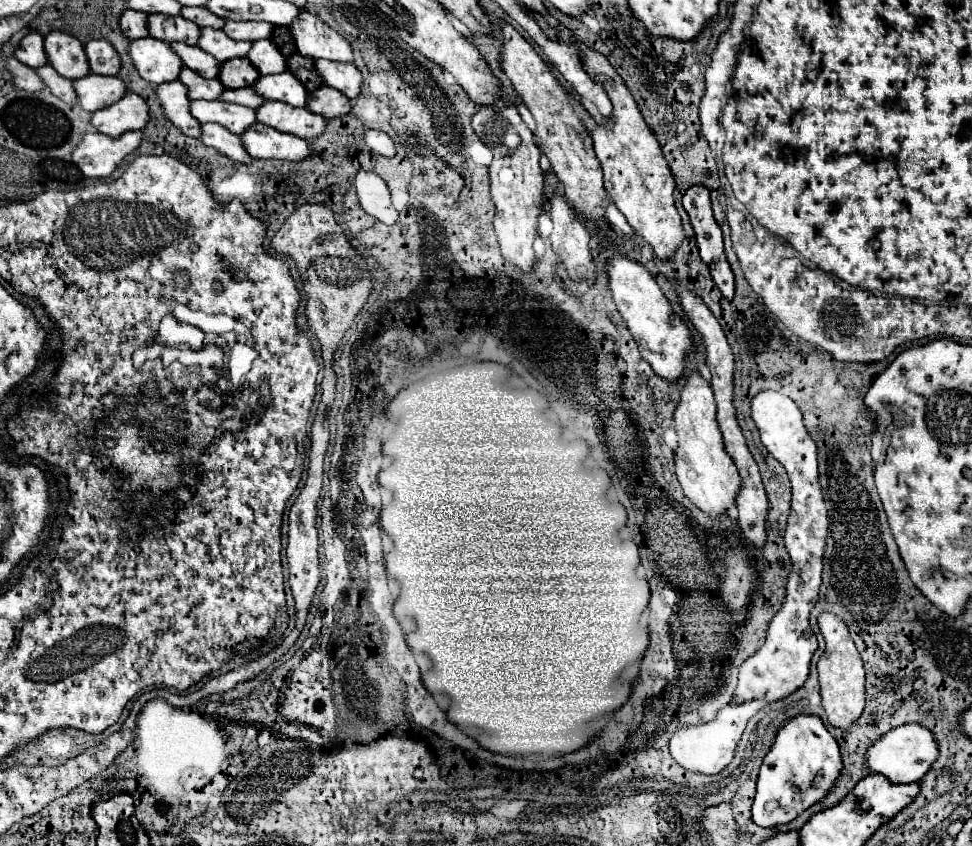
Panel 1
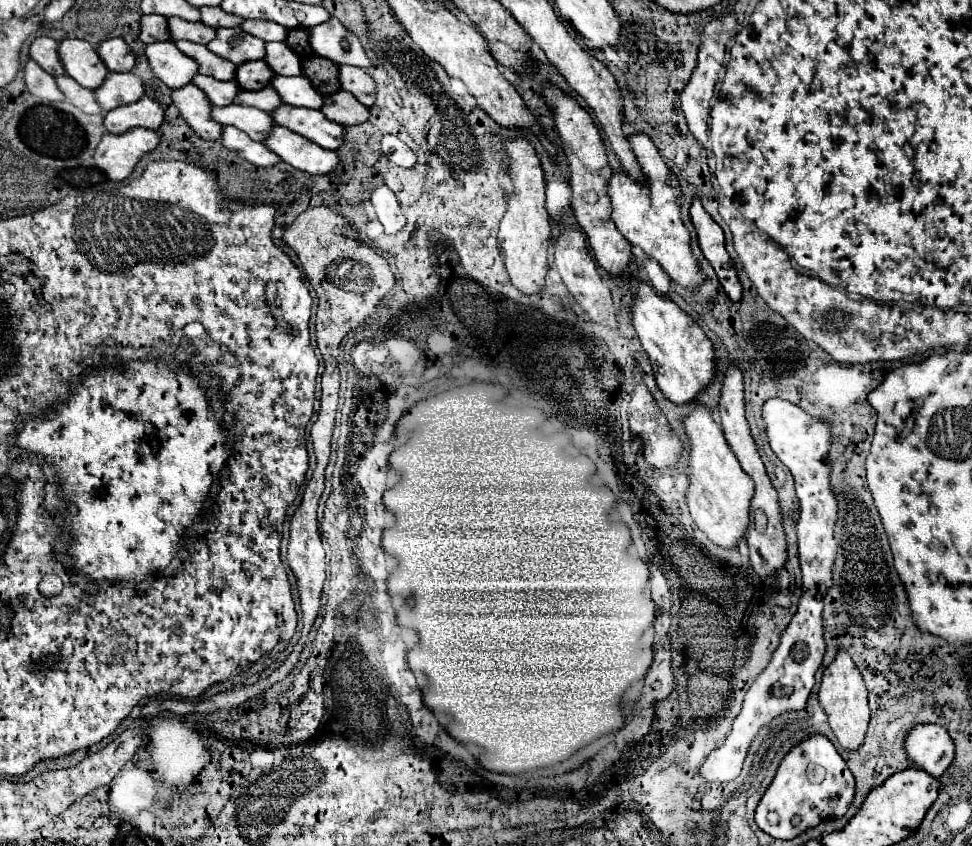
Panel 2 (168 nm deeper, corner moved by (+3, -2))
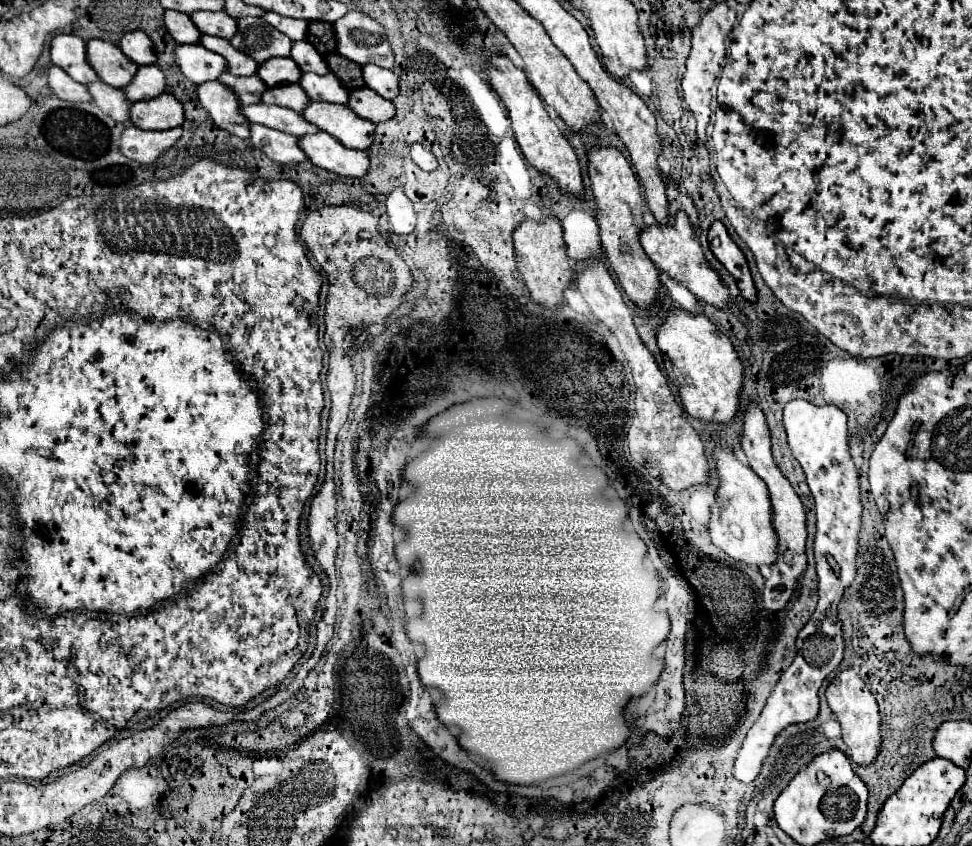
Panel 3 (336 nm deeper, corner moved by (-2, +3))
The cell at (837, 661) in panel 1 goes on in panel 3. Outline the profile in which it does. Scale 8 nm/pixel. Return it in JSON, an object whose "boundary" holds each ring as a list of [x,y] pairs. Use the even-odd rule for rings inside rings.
{"boundary":[[[845,668],[841,670],[833,682],[827,686],[825,690],[825,698],[829,702],[829,708],[831,712],[835,714],[835,718],[839,720],[841,724],[841,734],[843,734],[843,740],[845,744],[849,746],[851,750],[851,760],[857,762],[857,764],[871,764],[875,760],[875,754],[879,750],[879,742],[881,742],[881,734],[879,734],[879,708],[877,708],[877,702],[873,698],[873,694],[869,692],[867,684],[863,682],[861,676],[857,676],[853,670]]]}

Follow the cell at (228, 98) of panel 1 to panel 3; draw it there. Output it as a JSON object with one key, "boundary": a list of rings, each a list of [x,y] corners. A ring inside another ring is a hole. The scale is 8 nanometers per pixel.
{"boundary":[[[281,84],[275,88],[267,88],[261,94],[261,102],[285,106],[285,108],[291,108],[301,114],[301,110],[303,110],[303,106],[307,106],[309,98],[303,94],[303,88],[299,84]]]}

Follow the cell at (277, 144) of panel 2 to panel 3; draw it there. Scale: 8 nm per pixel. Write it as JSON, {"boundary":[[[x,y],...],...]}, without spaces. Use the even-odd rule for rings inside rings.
{"boundary":[[[327,132],[305,134],[299,138],[299,146],[315,166],[339,176],[363,176],[369,168],[367,152],[345,148]]]}

